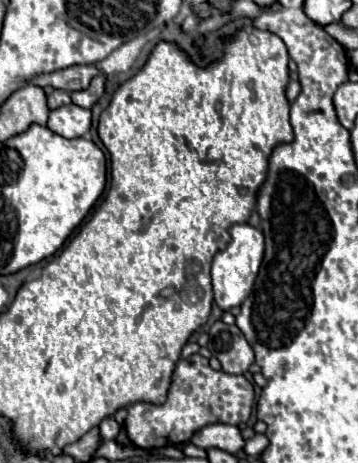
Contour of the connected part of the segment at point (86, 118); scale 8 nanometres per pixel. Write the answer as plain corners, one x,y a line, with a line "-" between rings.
76,104
52,110
48,118
48,128
62,138
80,138
90,130
90,110

